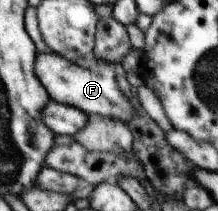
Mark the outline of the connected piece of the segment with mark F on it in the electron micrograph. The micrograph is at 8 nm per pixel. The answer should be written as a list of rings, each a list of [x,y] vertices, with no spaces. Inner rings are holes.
[[[47,51],[38,54],[34,72],[43,88],[50,94],[51,101],[74,106],[89,115],[119,119],[125,124],[138,115],[131,100],[117,88],[113,69],[107,63],[95,61],[92,66],[82,66]]]

